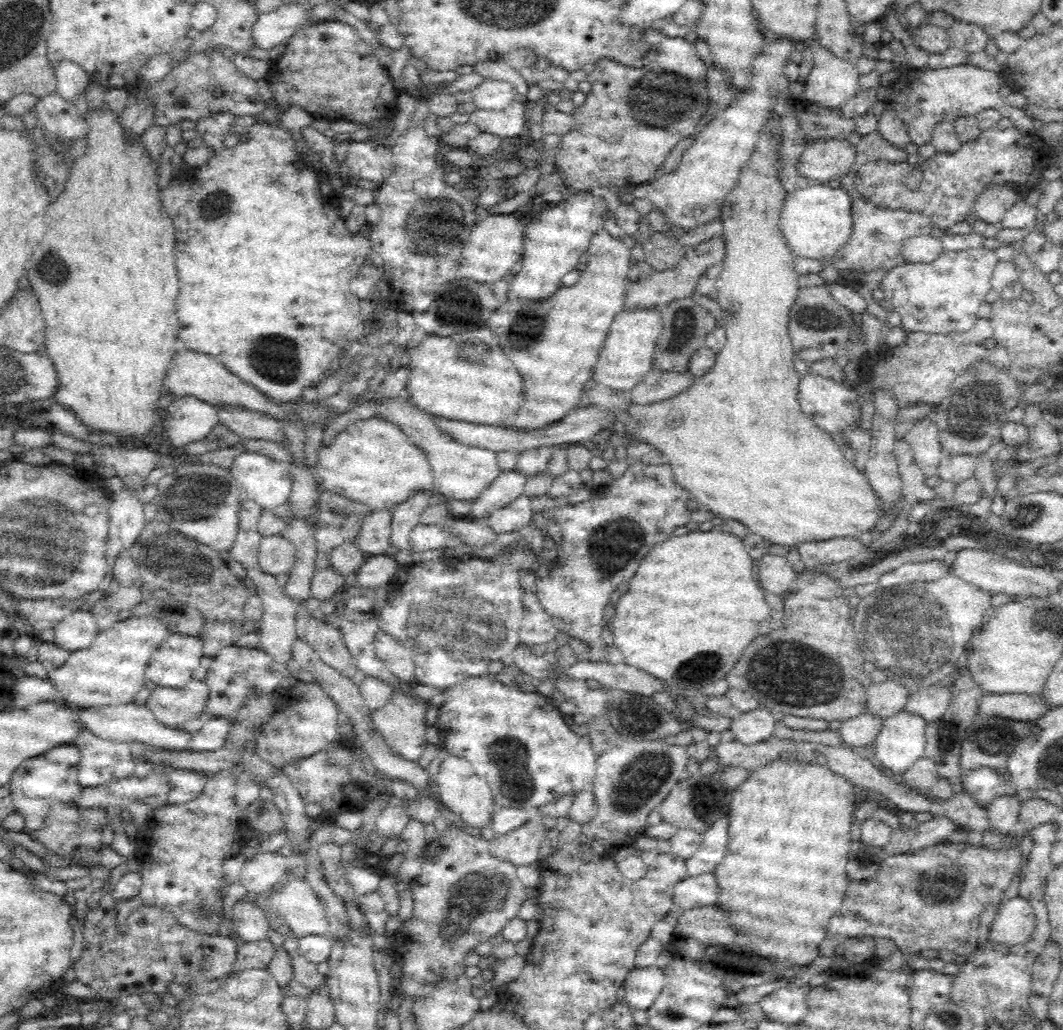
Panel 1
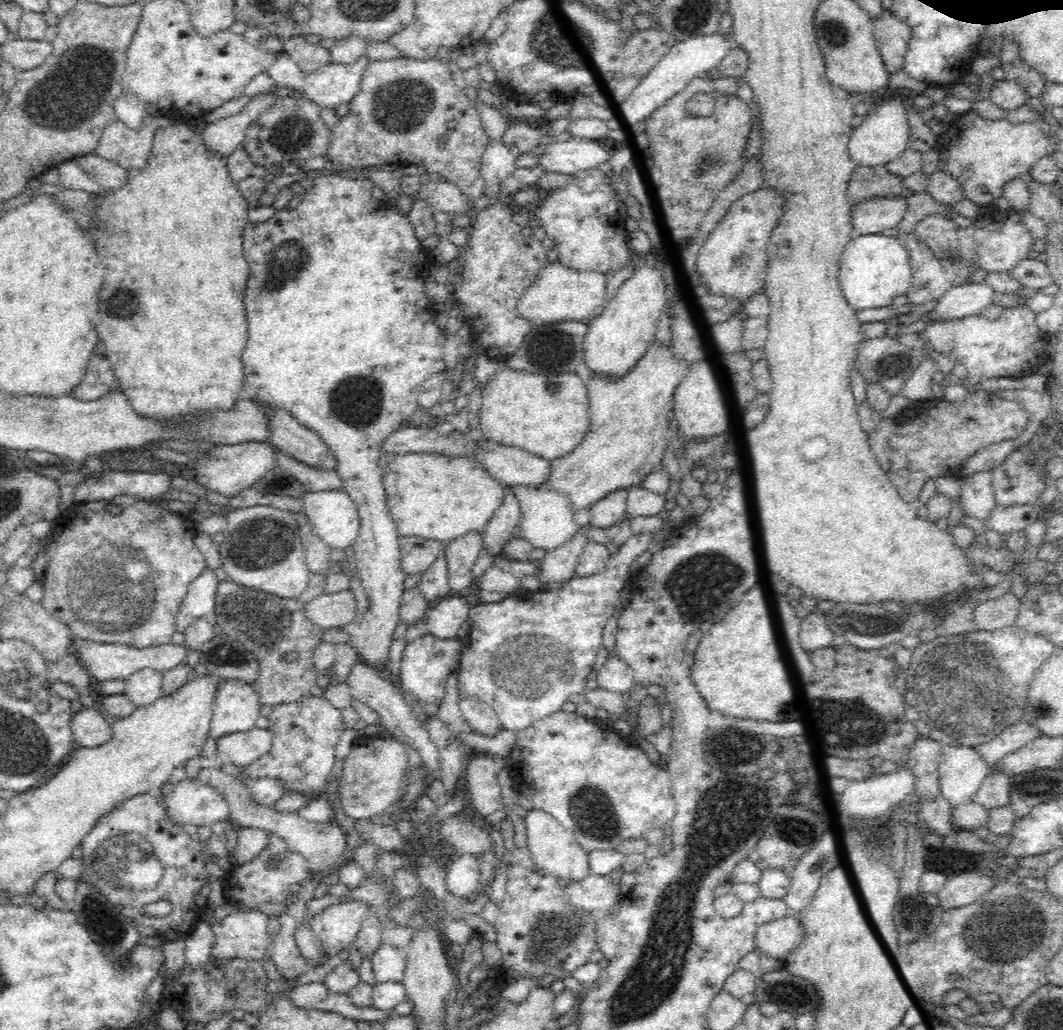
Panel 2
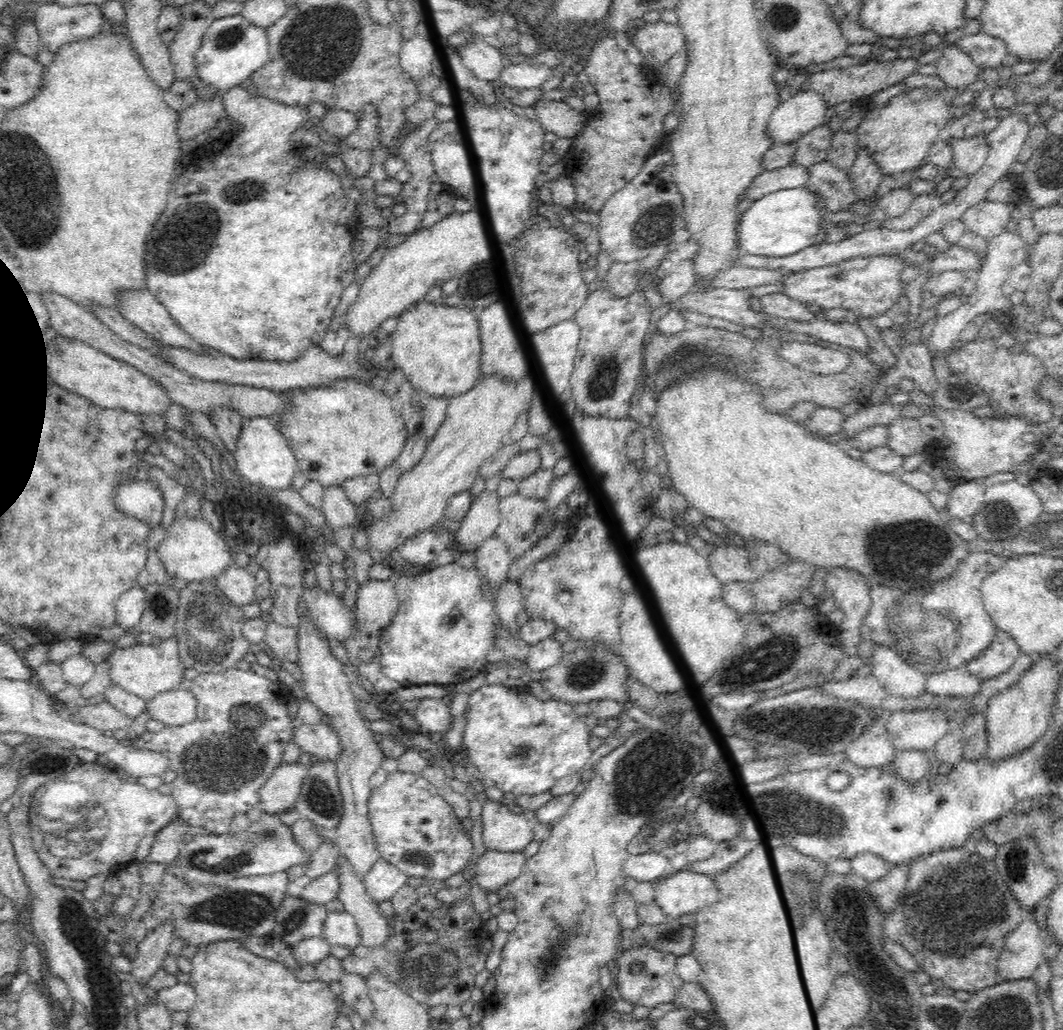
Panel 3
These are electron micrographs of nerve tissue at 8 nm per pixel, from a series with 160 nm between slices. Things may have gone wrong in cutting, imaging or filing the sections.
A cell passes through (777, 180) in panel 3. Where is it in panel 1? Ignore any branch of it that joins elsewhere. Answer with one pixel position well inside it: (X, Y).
(824, 160)

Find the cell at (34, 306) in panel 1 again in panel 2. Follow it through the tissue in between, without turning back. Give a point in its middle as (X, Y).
(98, 382)

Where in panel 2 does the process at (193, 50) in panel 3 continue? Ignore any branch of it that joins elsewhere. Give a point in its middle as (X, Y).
(289, 132)

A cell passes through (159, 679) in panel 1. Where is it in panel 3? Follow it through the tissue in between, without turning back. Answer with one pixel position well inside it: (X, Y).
(146, 672)

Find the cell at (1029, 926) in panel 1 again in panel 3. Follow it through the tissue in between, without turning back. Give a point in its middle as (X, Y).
(1024, 949)

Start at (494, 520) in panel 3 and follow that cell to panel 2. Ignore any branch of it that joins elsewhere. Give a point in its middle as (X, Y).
(546, 520)

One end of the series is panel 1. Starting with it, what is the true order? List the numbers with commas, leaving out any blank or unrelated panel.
1, 2, 3

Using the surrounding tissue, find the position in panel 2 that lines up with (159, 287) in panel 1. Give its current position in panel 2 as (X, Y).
(232, 333)

